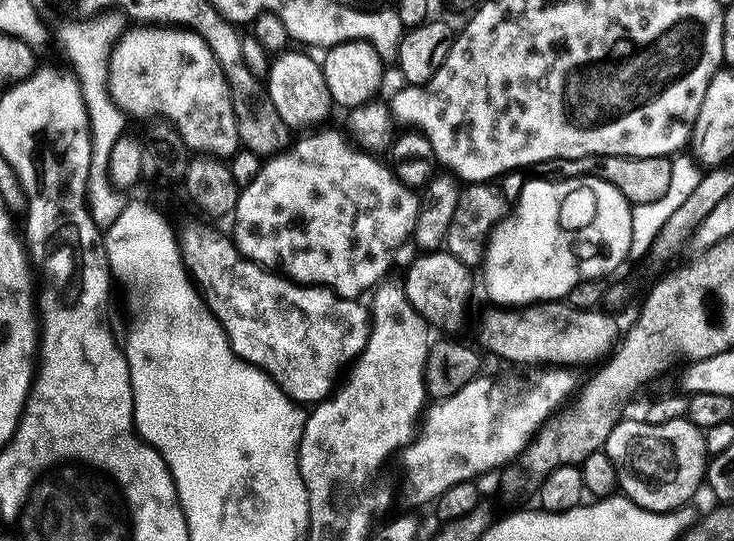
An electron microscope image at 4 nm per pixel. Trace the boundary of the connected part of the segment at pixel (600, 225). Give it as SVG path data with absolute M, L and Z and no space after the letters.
M569 176L562 180L542 180L531 178L520 188L520 201L516 204L516 209L511 209L510 214L505 215L502 220L492 229L486 240L486 247L482 257L482 269L484 268L484 288L488 291L488 296L496 306L527 306L537 302L556 302L567 297L574 286L578 286L583 280L599 280L611 277L611 272L619 266L623 260L629 259L630 234L632 233L632 209L628 199L610 182L600 180L596 176Z

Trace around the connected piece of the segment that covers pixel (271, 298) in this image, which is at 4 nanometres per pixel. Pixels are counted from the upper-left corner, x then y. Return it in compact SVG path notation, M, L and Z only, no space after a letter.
M196 220L178 228L178 243L184 267L199 285L198 291L204 297L204 303L224 327L234 351L247 364L268 373L289 398L301 405L312 406L325 399L337 383L336 372L343 373L366 346L370 312L365 305L364 308L360 305L359 299L337 294L331 288L297 284L283 274L246 260L236 249L231 235L224 233L223 236L218 229L199 224Z

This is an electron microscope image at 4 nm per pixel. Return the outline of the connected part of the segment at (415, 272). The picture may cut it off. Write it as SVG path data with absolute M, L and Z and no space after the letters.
M437 250L420 257L408 268L408 277L402 280L404 293L408 300L422 314L433 329L441 328L441 333L454 334L464 324L464 315L468 312L468 303L472 300L472 272L469 265L464 264L447 250Z

